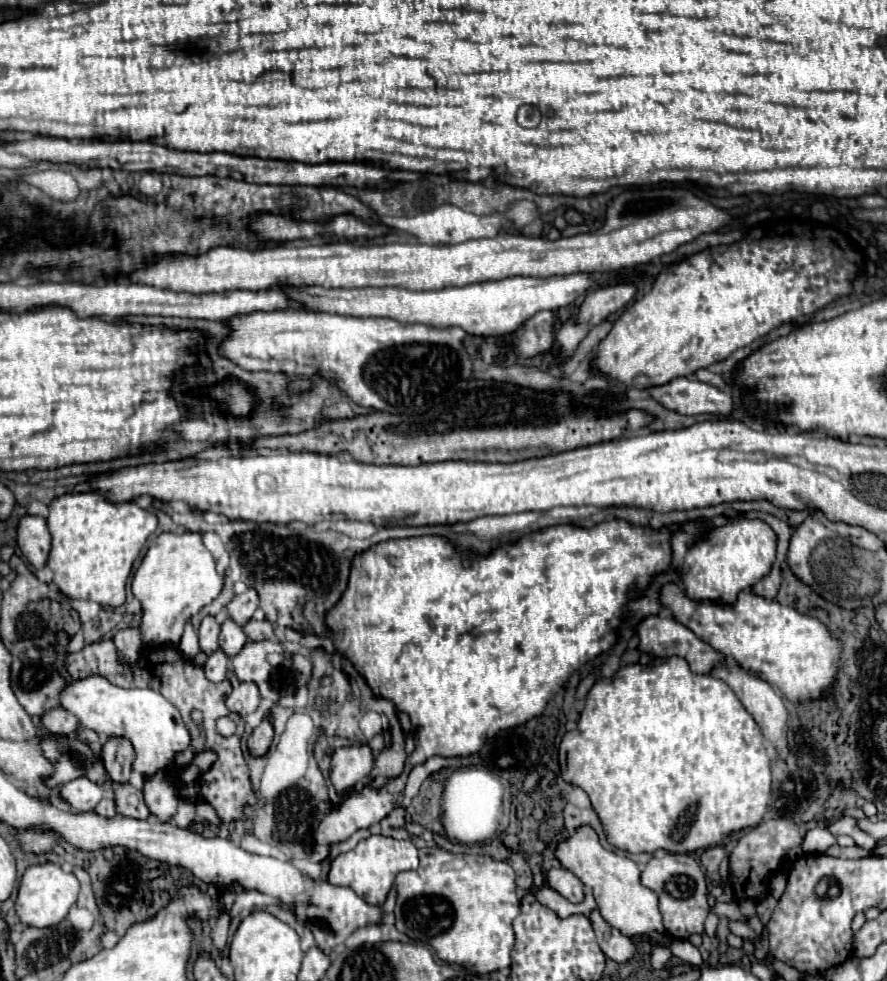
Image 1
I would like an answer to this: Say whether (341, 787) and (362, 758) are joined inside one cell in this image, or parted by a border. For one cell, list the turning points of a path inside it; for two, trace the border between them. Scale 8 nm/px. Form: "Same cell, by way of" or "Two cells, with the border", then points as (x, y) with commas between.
Same cell, by way of (350, 773)

